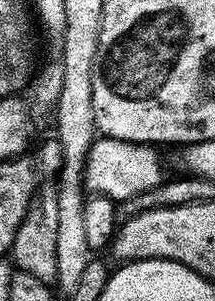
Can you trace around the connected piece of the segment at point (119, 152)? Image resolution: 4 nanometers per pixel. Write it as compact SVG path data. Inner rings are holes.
M99 136L92 143L86 160L86 170L82 173L85 192L100 197L110 197L116 203L130 201L144 193L153 193L156 186L163 184L162 157L155 146L137 145L131 141L121 141Z

